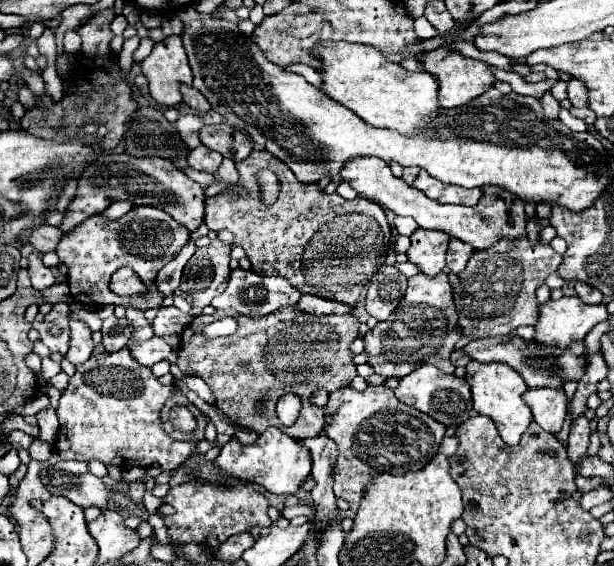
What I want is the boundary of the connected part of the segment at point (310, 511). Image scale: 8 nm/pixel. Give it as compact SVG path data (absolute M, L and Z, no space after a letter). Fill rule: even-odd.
M299 504L299 506L293 506L293 508L285 508L283 510L283 514L293 514L293 516L297 516L297 514L303 514L303 516L309 516L309 520L311 522L315 522L315 508L311 508L311 506L305 506L305 504Z

